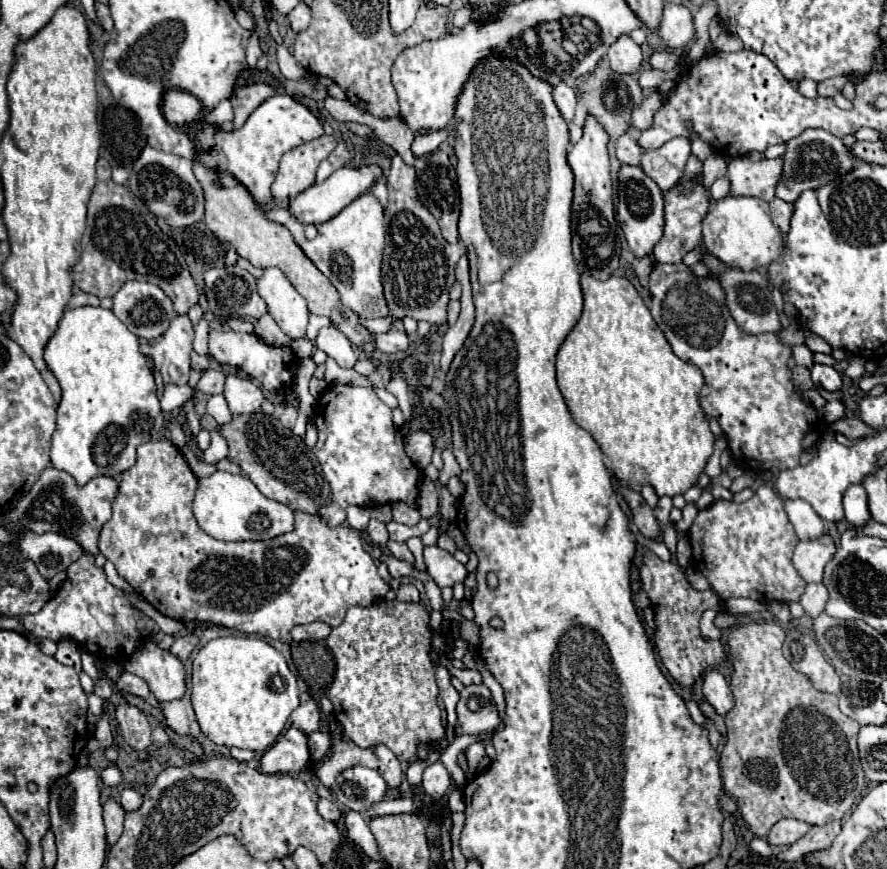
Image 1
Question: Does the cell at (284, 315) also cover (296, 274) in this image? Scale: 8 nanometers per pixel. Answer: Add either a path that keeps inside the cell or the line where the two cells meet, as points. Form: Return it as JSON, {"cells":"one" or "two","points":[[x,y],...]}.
{"cells":"two","points":[[264,269],[270,267],[279,268],[293,285],[293,288],[305,298],[310,314]]}

